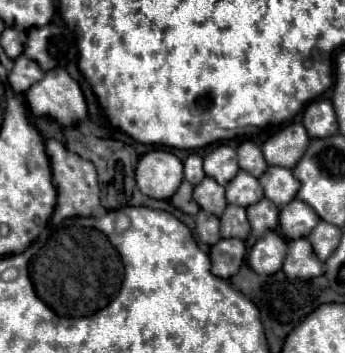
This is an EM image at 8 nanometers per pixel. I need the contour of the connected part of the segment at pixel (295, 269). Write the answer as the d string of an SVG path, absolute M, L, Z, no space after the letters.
M307 238L287 242L287 258L283 262L283 272L289 278L317 278L323 274L323 262L315 256L311 242Z

